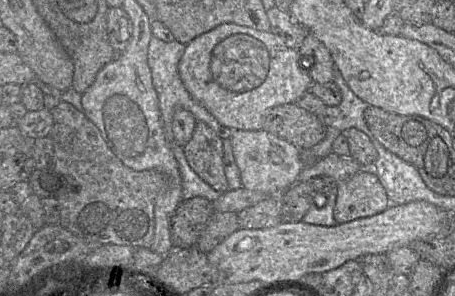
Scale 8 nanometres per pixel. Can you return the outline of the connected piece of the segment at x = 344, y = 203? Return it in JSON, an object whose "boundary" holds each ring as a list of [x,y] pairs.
{"boundary":[[[365,168],[337,183],[334,218],[338,224],[343,224],[379,214],[390,204],[385,188],[373,169]]]}

